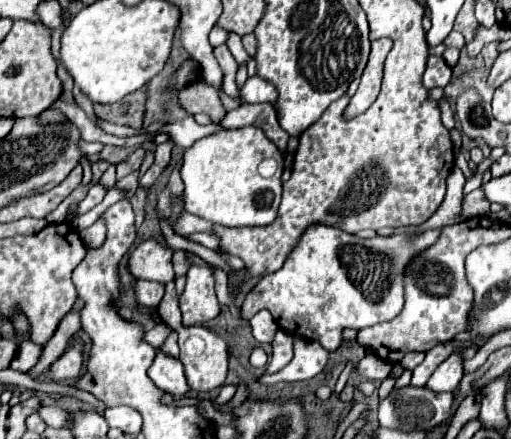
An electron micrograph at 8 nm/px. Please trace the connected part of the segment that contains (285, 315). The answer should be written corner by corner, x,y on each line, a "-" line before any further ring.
314,225
302,237
294,251
288,255
284,267
272,275
260,279
260,283
246,295
242,305
242,317
252,319
262,309
268,309
282,331
304,341
318,341
326,351
336,351
342,345
344,329
364,329
376,323
392,321
404,307
404,273
408,263
440,237
440,229
428,229
422,233
396,233
388,237
360,239
340,229

